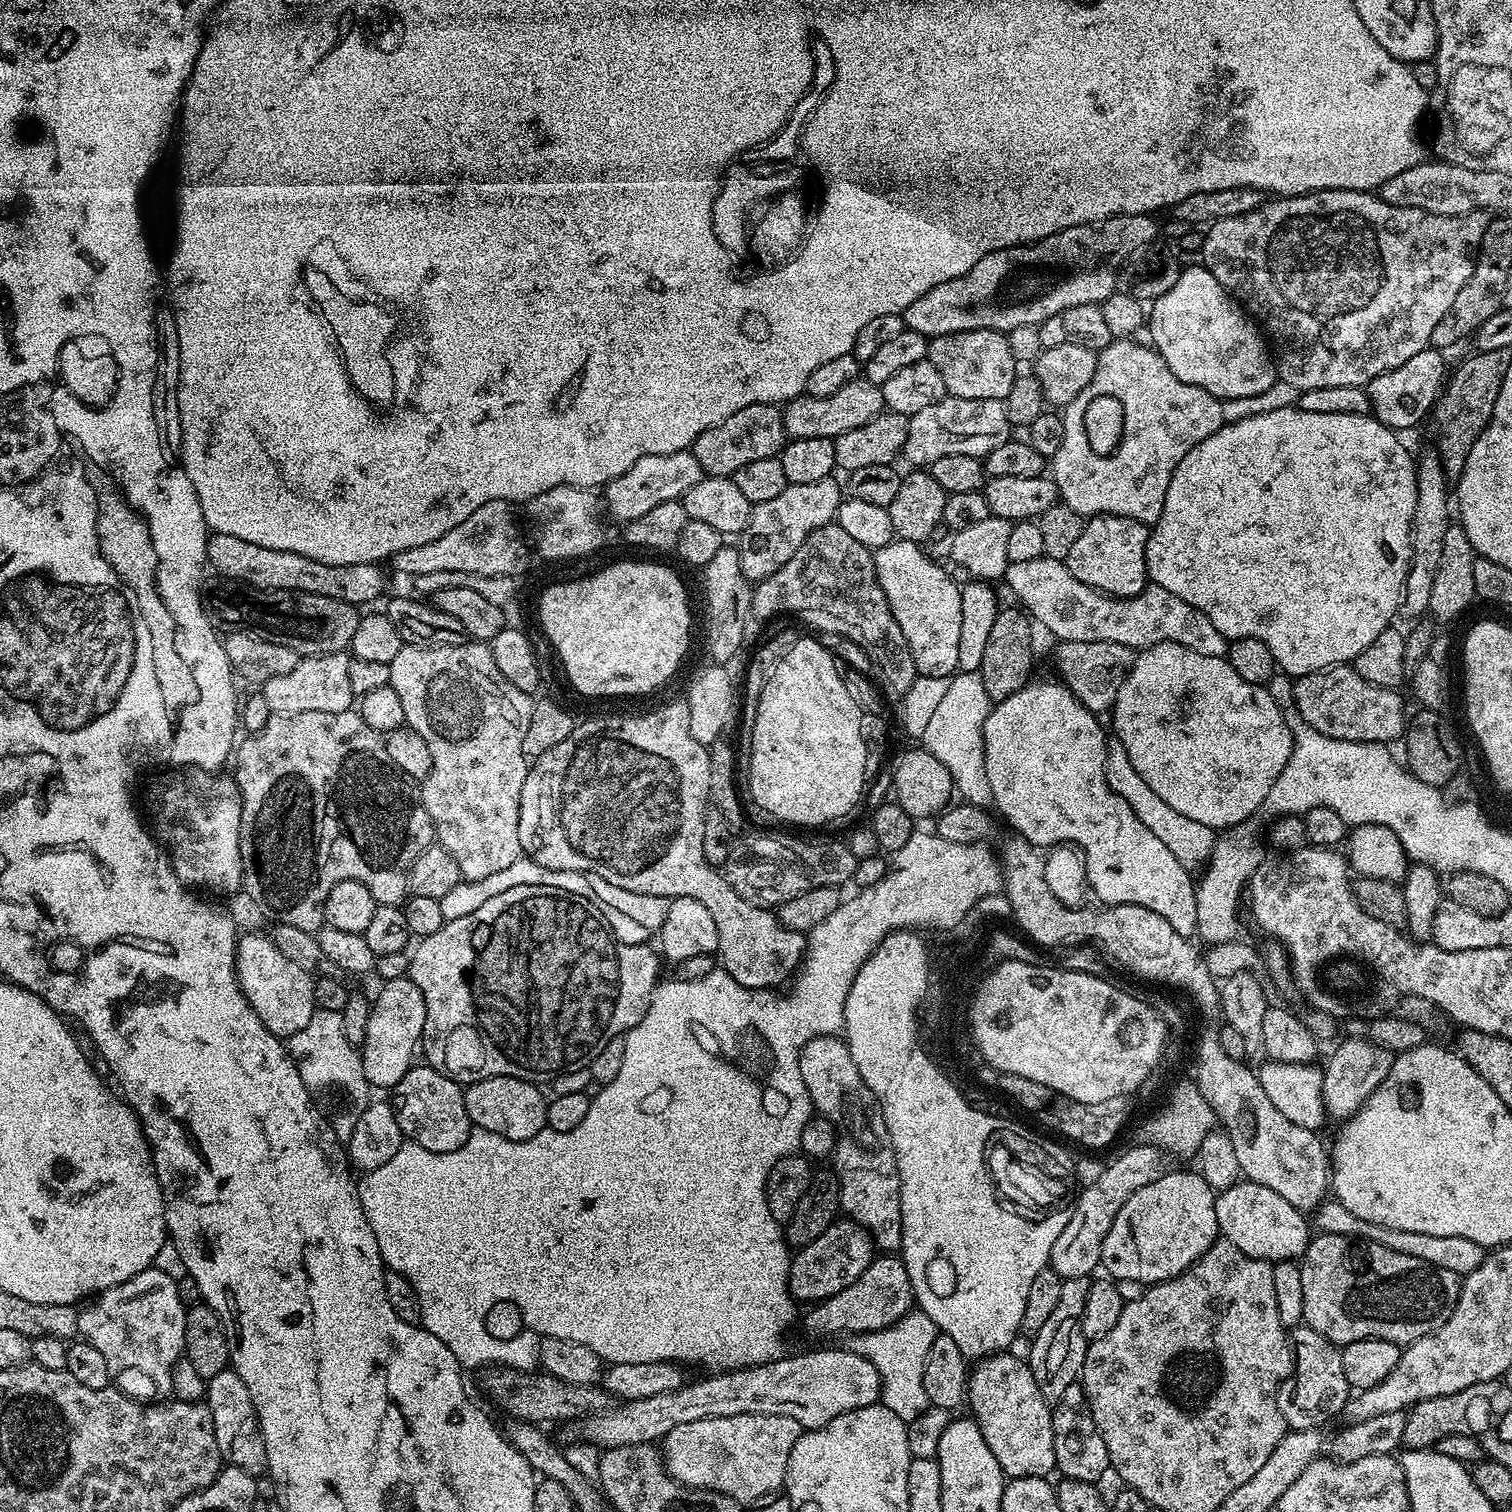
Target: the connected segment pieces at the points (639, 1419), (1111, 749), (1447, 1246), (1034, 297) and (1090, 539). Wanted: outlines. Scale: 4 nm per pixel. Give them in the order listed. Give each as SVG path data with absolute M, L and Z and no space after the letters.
M820 1348L817 1352L800 1352L797 1356L784 1354L768 1364L758 1364L755 1368L733 1368L708 1374L705 1380L685 1383L684 1387L673 1392L654 1394L654 1398L629 1400L609 1408L606 1414L597 1415L593 1419L596 1421L592 1424L591 1439L605 1449L621 1448L627 1444L652 1444L663 1441L664 1436L670 1434L674 1426L682 1426L682 1422L698 1422L702 1418L730 1418L734 1414L778 1414L794 1418L794 1422L798 1422L804 1430L821 1428L826 1426L826 1422L838 1418L838 1414L870 1406L881 1399L878 1370L874 1370L869 1360L857 1352L844 1348Z
M1115 738L1108 741L1104 773L1110 790L1114 790L1118 798L1128 803L1130 810L1134 810L1138 822L1142 822L1146 830L1150 830L1170 849L1170 854L1174 854L1174 858L1182 862L1185 870L1196 874L1207 865L1212 858L1212 851L1216 849L1217 833L1210 826L1202 826L1202 822L1194 822L1194 818L1185 818L1184 815L1178 814L1178 810L1166 806L1166 802L1162 802L1162 798L1154 794L1150 786L1146 786L1146 778L1142 778L1142 774L1138 774L1138 770L1130 766L1130 758L1126 758L1126 746L1122 746L1122 742Z
M1335 1198L1325 1199L1322 1205L1314 1212L1316 1224L1321 1233L1329 1232L1330 1234L1338 1234L1339 1236L1351 1236L1361 1240L1371 1240L1373 1244L1381 1244L1392 1250L1398 1250L1404 1254L1410 1254L1416 1258L1422 1258L1427 1264L1432 1264L1436 1268L1442 1270L1450 1270L1461 1278L1469 1276L1474 1270L1478 1270L1478 1266L1482 1266L1486 1255L1486 1249L1483 1244L1472 1242L1470 1238L1458 1238L1457 1236L1439 1236L1438 1234L1418 1234L1410 1230L1394 1230L1393 1228L1383 1228L1377 1224L1366 1222L1362 1218L1358 1218L1354 1214L1350 1214L1350 1210L1346 1210L1346 1206L1342 1206L1339 1200Z
M1148 214L1111 216L1099 220L1097 224L1060 228L1034 244L1022 244L1019 248L1003 248L1000 252L986 254L966 274L934 286L934 290L926 290L922 298L910 302L902 314L904 326L929 338L966 330L994 330L1007 334L1018 326L1039 326L1046 322L1046 318L1054 318L1070 310L1070 306L1101 305L1117 291L1120 273L1125 265L1151 245L1148 243L1156 236L1156 224L1152 220L1155 219Z
M1093 516L1085 523L1080 540L1074 542L1066 563L1070 574L1091 588L1098 588L1108 596L1123 598L1136 596L1149 583L1146 552L1149 525L1125 516Z

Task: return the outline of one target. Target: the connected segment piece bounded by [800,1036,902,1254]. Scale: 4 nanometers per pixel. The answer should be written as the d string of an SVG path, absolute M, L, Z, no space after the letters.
M815 1036L813 1040L806 1042L806 1046L800 1051L800 1069L802 1082L806 1082L815 1111L825 1116L836 1128L834 1175L840 1184L841 1209L846 1213L847 1219L856 1221L868 1231L872 1236L873 1245L881 1253L895 1253L902 1238L900 1175L879 1100L870 1090L870 1086L862 1082L862 1074L858 1074L858 1066L854 1066L854 1058L850 1058L847 1043L840 1036Z

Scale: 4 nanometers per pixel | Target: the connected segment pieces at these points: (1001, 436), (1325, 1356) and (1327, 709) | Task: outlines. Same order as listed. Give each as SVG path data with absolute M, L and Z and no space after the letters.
M945 395L943 400L934 402L934 406L926 406L926 410L918 410L918 414L908 417L902 456L912 466L930 466L938 458L951 456L983 458L990 450L998 450L1013 432L1003 400L967 400Z
M1307 1326L1291 1329L1290 1347L1294 1353L1292 1371L1280 1381L1280 1388L1276 1392L1278 1410L1282 1410L1289 1429L1320 1428L1331 1416L1339 1417L1350 1399L1340 1348Z
M1335 664L1333 668L1323 668L1305 676L1295 677L1292 685L1292 702L1297 714L1310 727L1318 730L1318 734L1350 742L1370 742L1385 746L1391 745L1391 740L1399 741L1406 732L1404 700L1400 695L1401 693L1395 688L1383 688L1374 686L1374 682L1366 682L1366 678L1360 677L1355 667L1348 664Z

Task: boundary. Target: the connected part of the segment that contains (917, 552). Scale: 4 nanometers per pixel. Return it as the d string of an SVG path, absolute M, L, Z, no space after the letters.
M896 538L892 543L875 549L876 580L884 589L886 602L912 651L917 673L921 677L944 676L943 678L948 678L958 669L958 638L962 634L961 585L955 584L948 577L947 570L939 568L920 548L923 547L919 543Z

